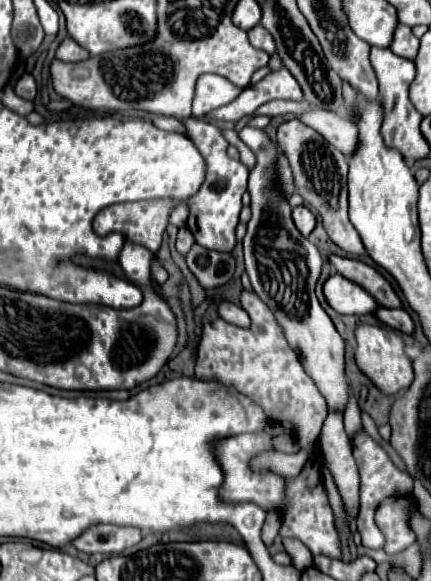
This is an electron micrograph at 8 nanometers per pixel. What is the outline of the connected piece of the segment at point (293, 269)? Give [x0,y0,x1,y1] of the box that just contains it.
[239,127,349,413]

